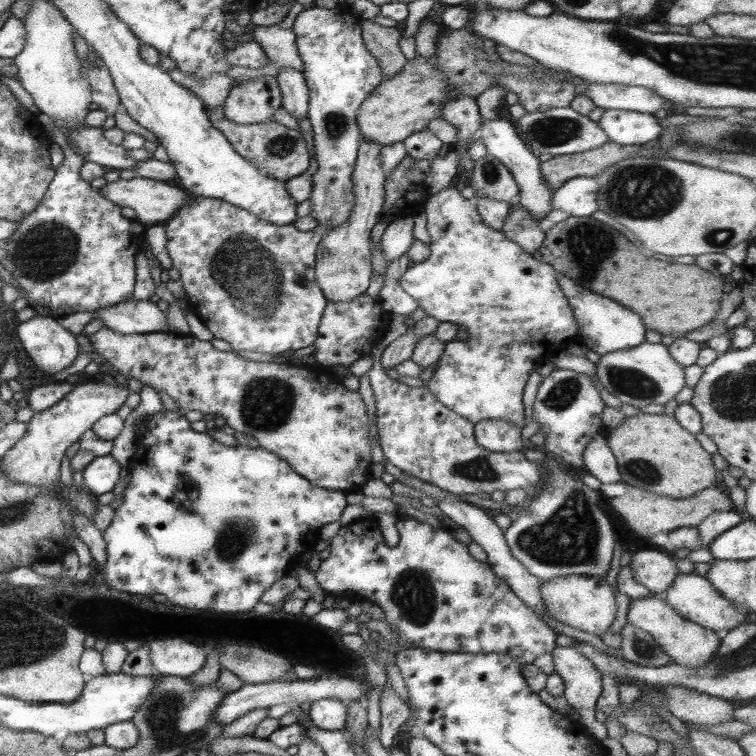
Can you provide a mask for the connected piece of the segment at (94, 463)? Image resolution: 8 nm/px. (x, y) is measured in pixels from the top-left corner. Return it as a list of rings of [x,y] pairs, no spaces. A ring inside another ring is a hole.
[[[111,455],[96,457],[82,470],[85,490],[95,496],[111,491],[119,480],[120,465]]]

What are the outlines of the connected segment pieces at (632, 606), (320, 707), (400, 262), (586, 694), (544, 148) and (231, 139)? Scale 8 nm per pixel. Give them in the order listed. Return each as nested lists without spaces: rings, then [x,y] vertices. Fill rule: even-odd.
[[[657,594],[630,599],[627,606],[626,622],[650,634],[661,647],[663,654],[672,659],[669,664],[677,664],[677,666],[685,666],[685,668],[703,666],[707,659],[713,656],[713,651],[716,650],[720,641],[720,634],[684,619]]]
[[[322,699],[311,703],[308,713],[312,726],[322,732],[329,734],[333,731],[343,731],[347,718],[345,703],[334,699]]]
[[[405,253],[386,266],[382,287],[377,296],[381,308],[386,313],[391,313],[392,316],[408,315],[417,308],[417,303],[406,292],[403,292],[398,283],[398,278],[403,271],[411,265],[412,263]]]
[[[555,647],[551,651],[552,664],[555,669],[555,673],[561,677],[563,681],[564,692],[563,697],[567,704],[572,707],[574,712],[579,714],[577,723],[579,726],[583,726],[584,730],[588,732],[588,735],[595,741],[601,742],[607,738],[606,728],[604,723],[599,723],[595,719],[595,704],[597,698],[602,694],[602,682],[600,673],[588,662],[587,658],[584,658],[575,647]]]
[[[568,106],[551,107],[544,111],[527,111],[524,116],[515,119],[515,130],[530,150],[553,157],[585,152],[608,142],[606,134],[595,121],[577,114]]]
[[[222,106],[207,111],[210,123],[227,139],[231,148],[253,165],[262,175],[279,181],[303,175],[309,168],[309,148],[301,134],[276,121],[260,122],[259,125],[239,125],[224,119]]]

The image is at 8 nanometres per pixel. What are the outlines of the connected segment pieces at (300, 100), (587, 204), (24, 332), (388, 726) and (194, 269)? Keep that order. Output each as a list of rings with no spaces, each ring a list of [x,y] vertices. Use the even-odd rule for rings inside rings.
[[[282,68],[275,76],[283,107],[296,121],[306,117],[308,105],[308,88],[302,72],[292,68]]]
[[[595,177],[567,180],[551,195],[551,211],[567,212],[569,217],[590,216],[597,211],[597,182]]]
[[[35,316],[21,322],[15,334],[33,366],[47,374],[67,368],[78,353],[75,335],[51,317]]]
[[[385,683],[379,697],[380,727],[379,741],[390,754],[390,747],[395,743],[394,738],[398,728],[409,717],[409,707],[395,694],[395,691]]]
[[[189,196],[191,201],[187,207],[183,207],[175,217],[164,222],[163,227],[166,230],[165,252],[171,260],[172,268],[179,272],[179,280],[184,290],[189,310],[197,317],[203,326],[212,334],[212,338],[219,338],[223,342],[228,342],[233,351],[251,350],[253,352],[263,352],[263,354],[287,354],[297,348],[309,346],[316,337],[316,330],[321,322],[321,316],[326,305],[326,298],[322,290],[317,286],[314,275],[314,263],[317,246],[322,240],[322,236],[329,230],[329,227],[316,226],[309,231],[299,231],[293,224],[285,226],[275,226],[265,220],[256,218],[253,214],[231,206],[227,202],[215,200],[215,198],[205,198],[199,196]]]

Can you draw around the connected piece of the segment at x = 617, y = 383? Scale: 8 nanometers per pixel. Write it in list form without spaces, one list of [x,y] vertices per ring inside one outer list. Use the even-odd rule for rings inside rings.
[[[644,340],[633,348],[602,354],[594,365],[595,376],[602,388],[617,398],[621,405],[630,404],[638,409],[647,404],[664,406],[685,386],[683,367],[670,357],[668,348],[662,343]]]

